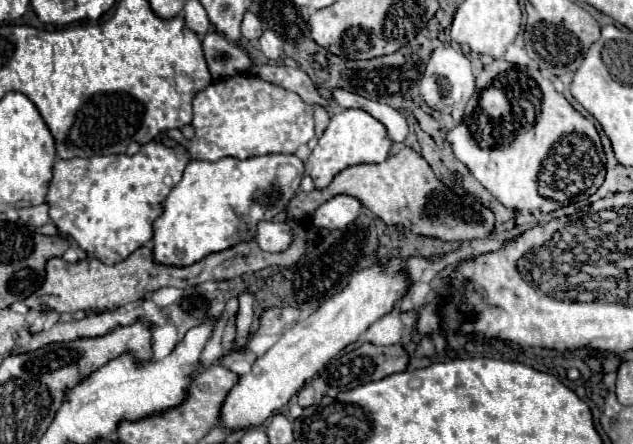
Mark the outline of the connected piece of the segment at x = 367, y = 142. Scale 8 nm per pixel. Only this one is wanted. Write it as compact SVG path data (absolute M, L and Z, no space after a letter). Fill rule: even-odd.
M343 109L337 115L331 117L325 133L317 141L305 171L311 175L313 183L317 189L325 189L337 173L351 165L361 165L361 163L383 163L389 155L391 149L391 139L383 123L379 123L375 117L371 117L367 111L361 109Z

